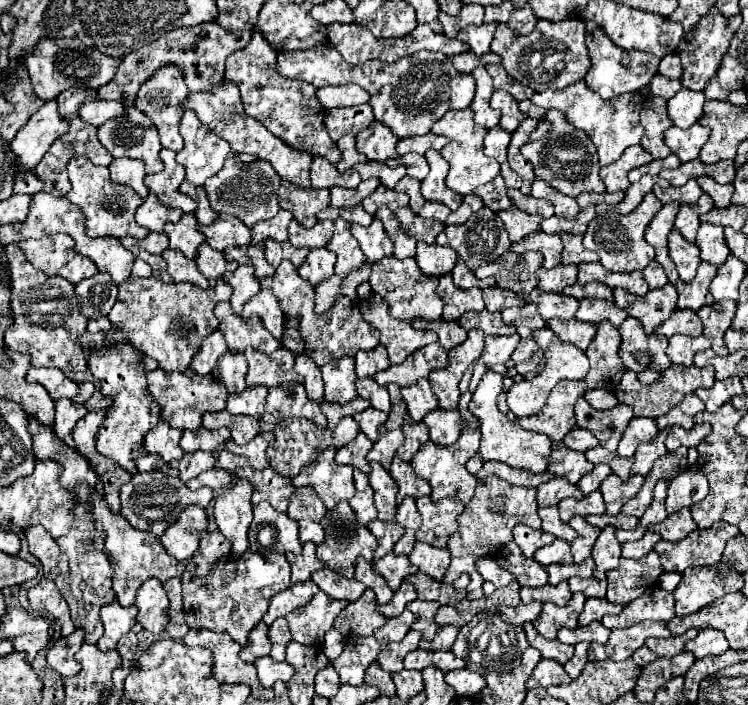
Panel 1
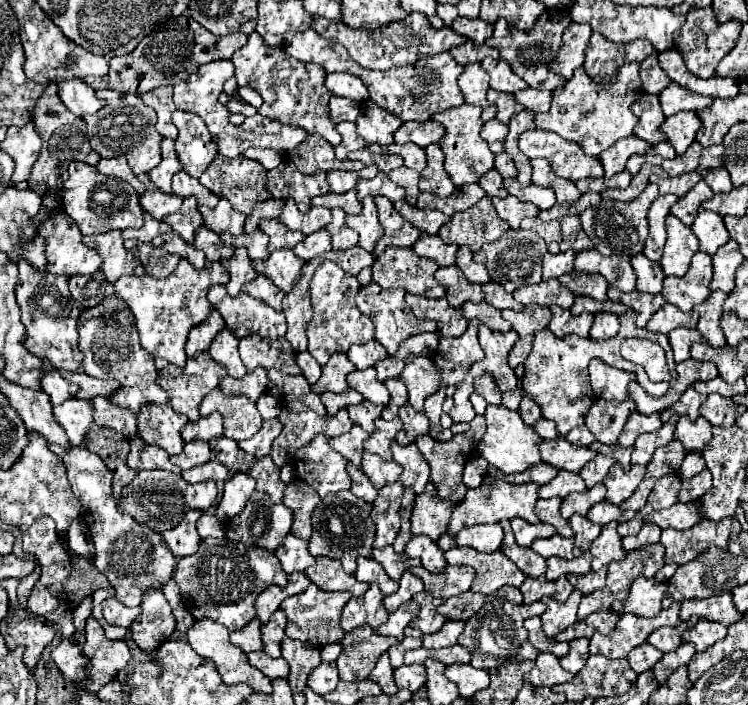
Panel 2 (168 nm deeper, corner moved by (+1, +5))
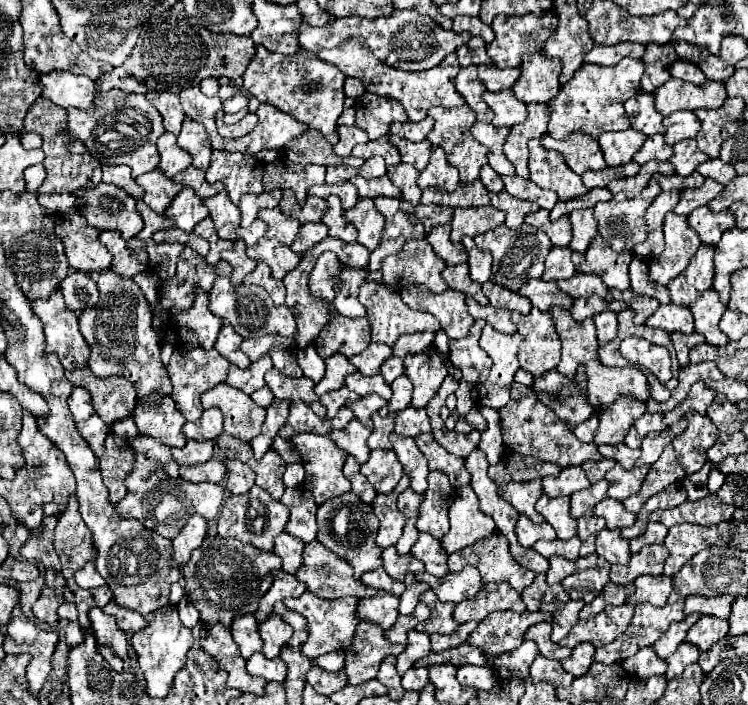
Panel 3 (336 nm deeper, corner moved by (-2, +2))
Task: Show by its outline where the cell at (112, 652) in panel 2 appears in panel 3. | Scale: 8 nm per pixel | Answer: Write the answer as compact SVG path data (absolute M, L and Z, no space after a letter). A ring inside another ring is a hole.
M91 608L89 610L89 620L95 632L95 640L99 646L109 646L119 658L127 660L127 636L117 628L115 618L107 616L101 608Z

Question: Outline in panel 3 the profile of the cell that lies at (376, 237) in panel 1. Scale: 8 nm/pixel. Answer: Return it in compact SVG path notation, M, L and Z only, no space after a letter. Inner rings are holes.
M359 198L355 208L345 210L345 220L357 228L359 244L363 244L369 250L375 250L379 246L383 230L383 214L377 212L371 198Z

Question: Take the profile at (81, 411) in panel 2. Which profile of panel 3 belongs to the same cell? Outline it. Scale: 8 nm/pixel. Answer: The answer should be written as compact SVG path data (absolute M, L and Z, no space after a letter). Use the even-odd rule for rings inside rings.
M99 414L89 416L81 424L77 424L77 430L85 438L85 442L89 444L89 448L95 452L95 456L101 456L103 454L105 438L109 434L109 426L105 422L101 422L101 416Z

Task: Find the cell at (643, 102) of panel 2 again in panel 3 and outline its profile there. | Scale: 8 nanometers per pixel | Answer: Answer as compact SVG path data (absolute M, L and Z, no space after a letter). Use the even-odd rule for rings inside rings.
M637 92L633 98L629 98L625 102L625 112L631 120L631 126L639 132L643 132L645 136L653 136L653 134L663 134L663 116L655 110L655 102L653 102L653 94L647 92Z

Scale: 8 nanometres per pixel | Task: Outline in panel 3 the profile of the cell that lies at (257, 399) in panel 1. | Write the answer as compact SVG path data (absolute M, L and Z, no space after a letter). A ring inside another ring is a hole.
M269 356L259 358L257 362L253 362L247 370L241 370L237 366L229 366L229 376L227 376L227 384L233 388L243 390L245 394L253 394L255 390L265 386L265 372L273 368L273 362Z

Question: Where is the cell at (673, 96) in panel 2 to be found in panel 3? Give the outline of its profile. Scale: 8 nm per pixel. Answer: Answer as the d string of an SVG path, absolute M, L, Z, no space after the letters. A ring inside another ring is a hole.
M677 78L667 80L655 90L655 108L669 116L677 110L699 110L699 108L719 108L727 94L725 84L705 82L705 86L695 86Z

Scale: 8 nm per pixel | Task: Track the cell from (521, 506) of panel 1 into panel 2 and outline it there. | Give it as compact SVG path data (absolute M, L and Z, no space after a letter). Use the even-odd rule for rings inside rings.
M486 475L486 479L482 481L482 485L478 489L468 489L466 499L460 501L454 507L448 531L438 541L438 547L440 549L452 549L452 547L456 547L456 543L454 543L454 531L460 531L462 527L470 527L470 525L476 525L476 523L498 523L502 519L514 519L514 517L526 519L530 523L538 523L540 519L534 513L534 505L538 501L538 487L540 487L538 483L512 485L512 483L506 483L502 479Z

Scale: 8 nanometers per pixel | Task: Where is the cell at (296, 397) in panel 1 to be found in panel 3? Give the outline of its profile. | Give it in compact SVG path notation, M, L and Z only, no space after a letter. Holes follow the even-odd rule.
M275 368L269 370L269 374L265 374L265 382L271 388L271 392L275 394L275 398L281 400L303 400L307 406L311 406L315 410L317 416L325 416L327 410L321 406L319 396L313 392L315 382L311 378L291 378L285 376L281 372L277 372Z

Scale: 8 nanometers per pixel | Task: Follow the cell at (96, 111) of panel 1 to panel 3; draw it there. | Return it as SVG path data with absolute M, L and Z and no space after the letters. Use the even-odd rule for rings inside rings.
M49 72L49 74L39 74L39 80L43 84L43 96L61 108L85 110L85 108L93 106L93 98L97 96L95 82L87 76L75 76L71 72Z

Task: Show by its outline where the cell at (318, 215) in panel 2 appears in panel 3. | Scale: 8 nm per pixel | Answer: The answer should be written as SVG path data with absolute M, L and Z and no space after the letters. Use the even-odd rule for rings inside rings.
M307 196L307 202L305 202L305 206L301 208L297 220L299 220L301 224L321 222L321 218L325 216L325 210L327 210L327 202L325 202L325 200L315 198L315 196Z

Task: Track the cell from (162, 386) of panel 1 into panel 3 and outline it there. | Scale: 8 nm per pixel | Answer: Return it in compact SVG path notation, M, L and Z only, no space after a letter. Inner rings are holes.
M181 346L173 352L171 356L171 364L167 368L169 372L169 378L171 378L171 384L173 384L173 394L171 398L175 400L177 408L181 410L181 414L193 422L197 418L201 418L203 414L203 408L201 408L201 394L213 386L217 386L219 382L225 382L227 378L227 368L229 368L229 362L213 348L213 350L201 350L201 348L195 348L195 350L181 350Z

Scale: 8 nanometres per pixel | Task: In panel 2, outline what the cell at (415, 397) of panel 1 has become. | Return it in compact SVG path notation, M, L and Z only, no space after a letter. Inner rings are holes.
M410 357L406 359L406 367L400 375L408 387L408 403L416 409L422 411L424 399L438 391L442 383L442 371L434 365L432 357Z

